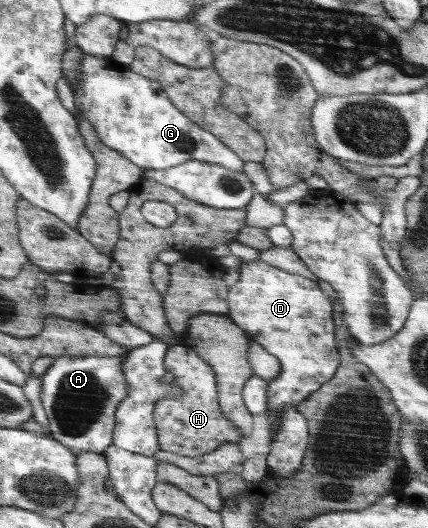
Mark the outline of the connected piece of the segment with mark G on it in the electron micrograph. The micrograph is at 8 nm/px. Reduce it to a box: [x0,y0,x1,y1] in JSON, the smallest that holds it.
[73,53,246,173]

